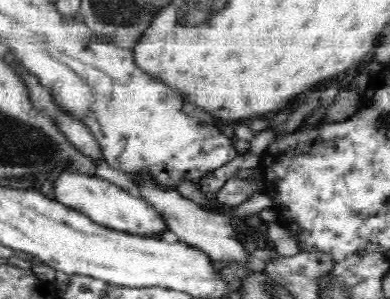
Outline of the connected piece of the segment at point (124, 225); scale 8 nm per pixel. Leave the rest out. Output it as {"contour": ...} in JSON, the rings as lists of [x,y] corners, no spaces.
{"contour":[[[63,173],[54,181],[52,193],[52,199],[83,212],[95,223],[105,228],[139,236],[168,234],[168,225],[165,224],[164,216],[152,203],[139,197],[135,192],[129,193],[100,176],[75,175],[74,173],[65,175]]]}

